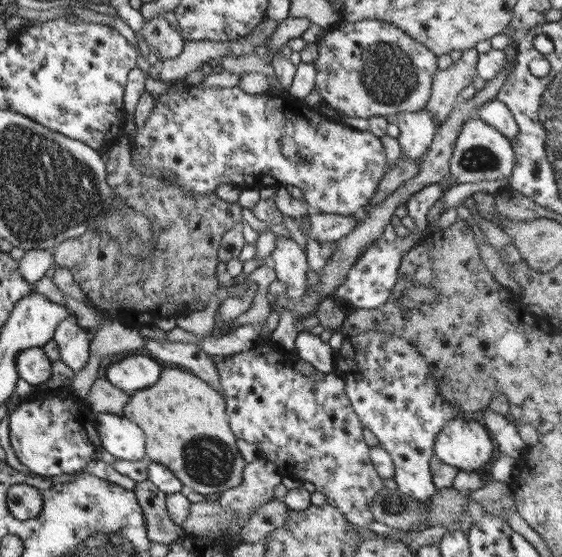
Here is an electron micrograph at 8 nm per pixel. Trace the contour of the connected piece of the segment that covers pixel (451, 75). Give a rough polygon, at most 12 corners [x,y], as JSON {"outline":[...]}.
{"outline":[[464,50],[454,65],[437,68],[422,111],[437,125],[471,84],[478,53]]}

